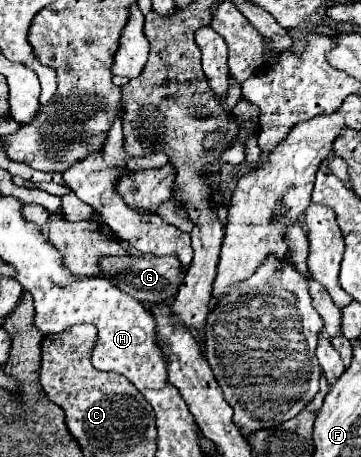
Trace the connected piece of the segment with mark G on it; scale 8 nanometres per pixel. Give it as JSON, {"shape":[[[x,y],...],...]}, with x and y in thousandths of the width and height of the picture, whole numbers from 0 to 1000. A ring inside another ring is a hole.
{"shape":[[[407,558],[291,562],[274,571],[274,589],[291,611],[302,611],[319,628],[357,641],[380,659],[391,659],[402,672],[435,663],[468,663],[474,650],[485,650],[496,624],[507,619],[507,602],[512,602],[512,593],[496,584],[496,571],[485,562],[407,562]]]}

